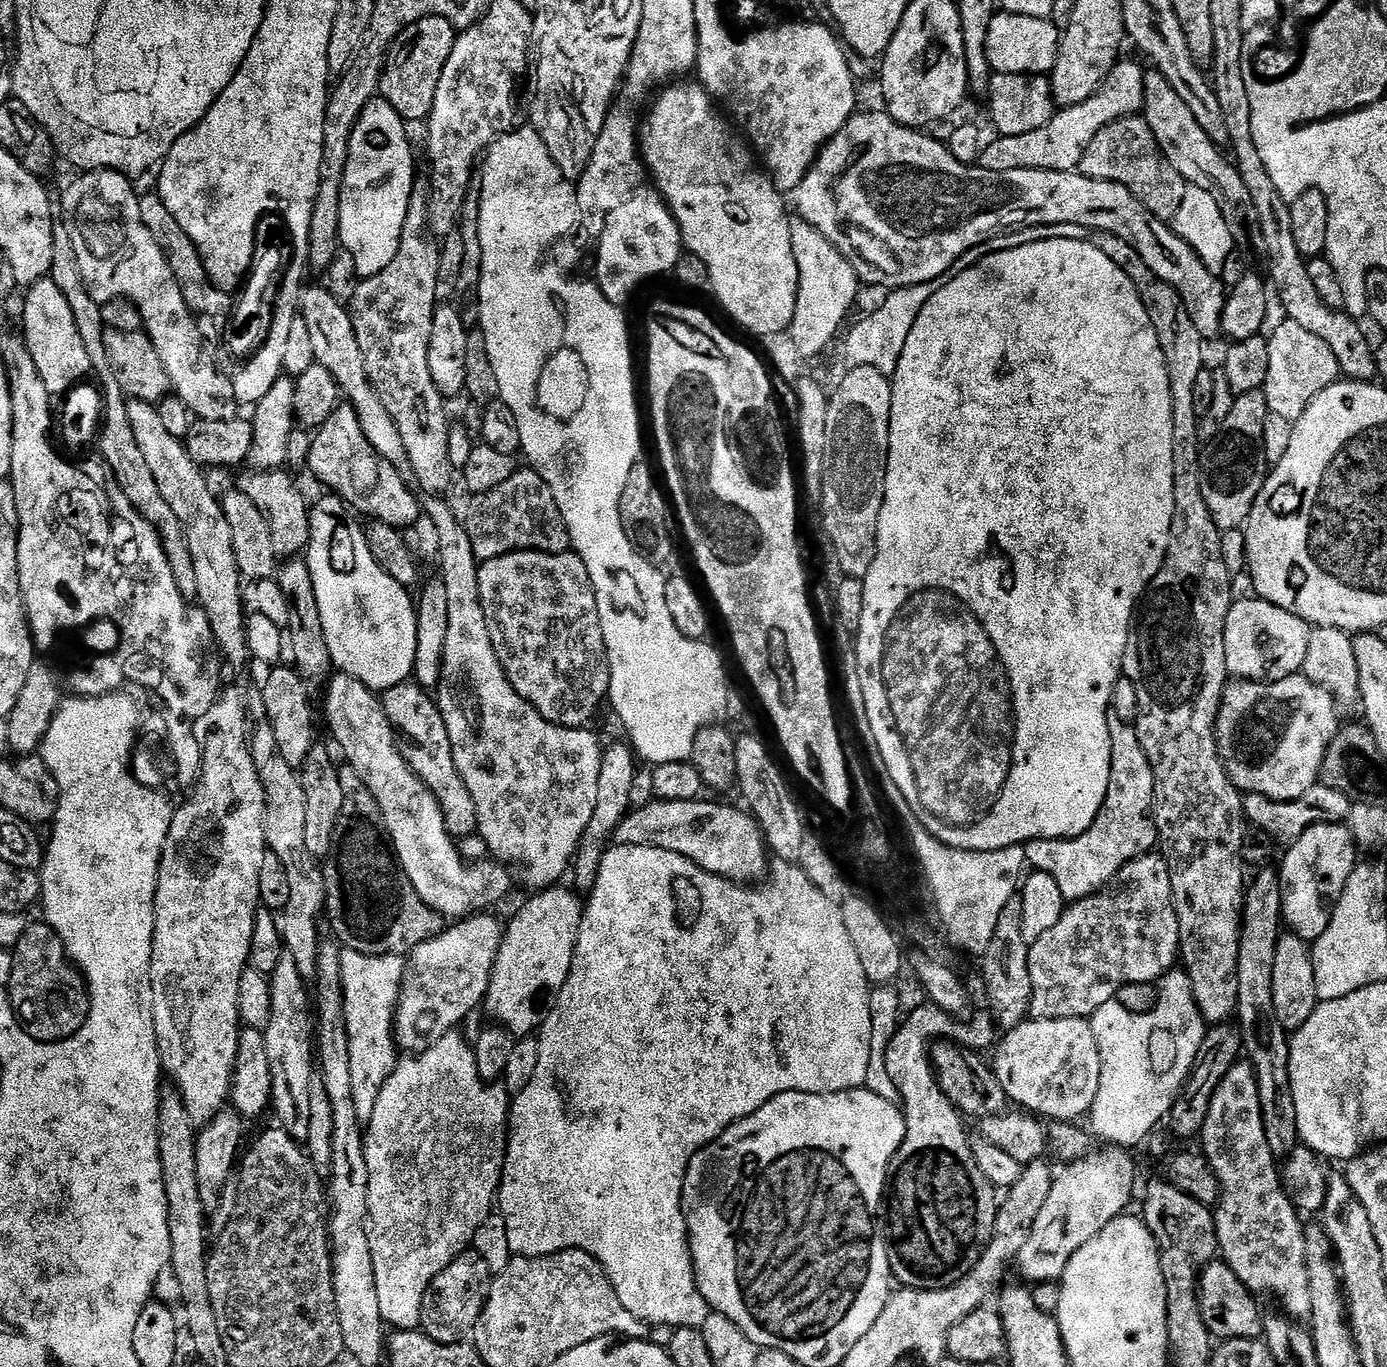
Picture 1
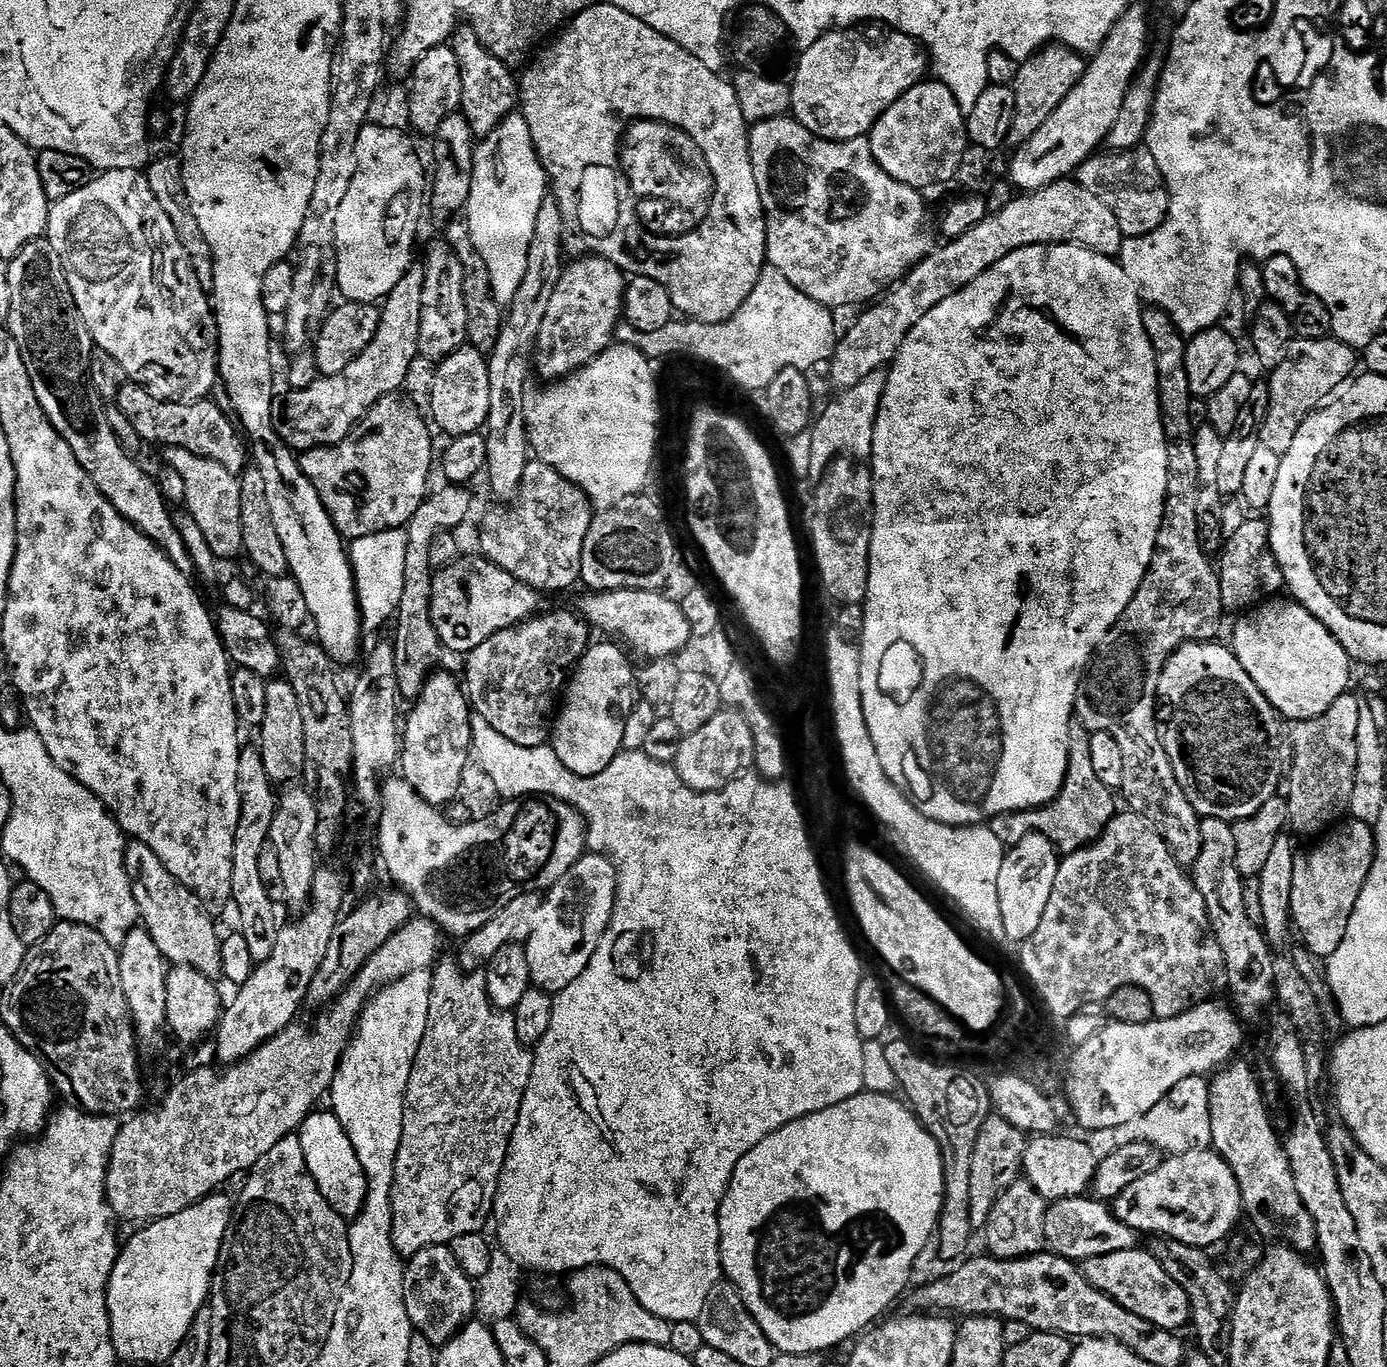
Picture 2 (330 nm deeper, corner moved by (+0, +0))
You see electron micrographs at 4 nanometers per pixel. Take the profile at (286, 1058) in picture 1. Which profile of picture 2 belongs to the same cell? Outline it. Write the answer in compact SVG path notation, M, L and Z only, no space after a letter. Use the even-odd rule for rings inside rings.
M241 747L238 754L238 794L240 795L240 817L238 830L234 834L234 870L232 871L232 898L236 912L240 915L238 931L250 945L250 954L258 962L268 960L274 954L274 942L282 920L276 917L277 901L270 898L266 885L262 883L262 873L258 870L258 858L262 855L262 846L270 843L272 823L278 803L278 788L272 783L270 774L266 774L266 765L262 762L259 747Z

